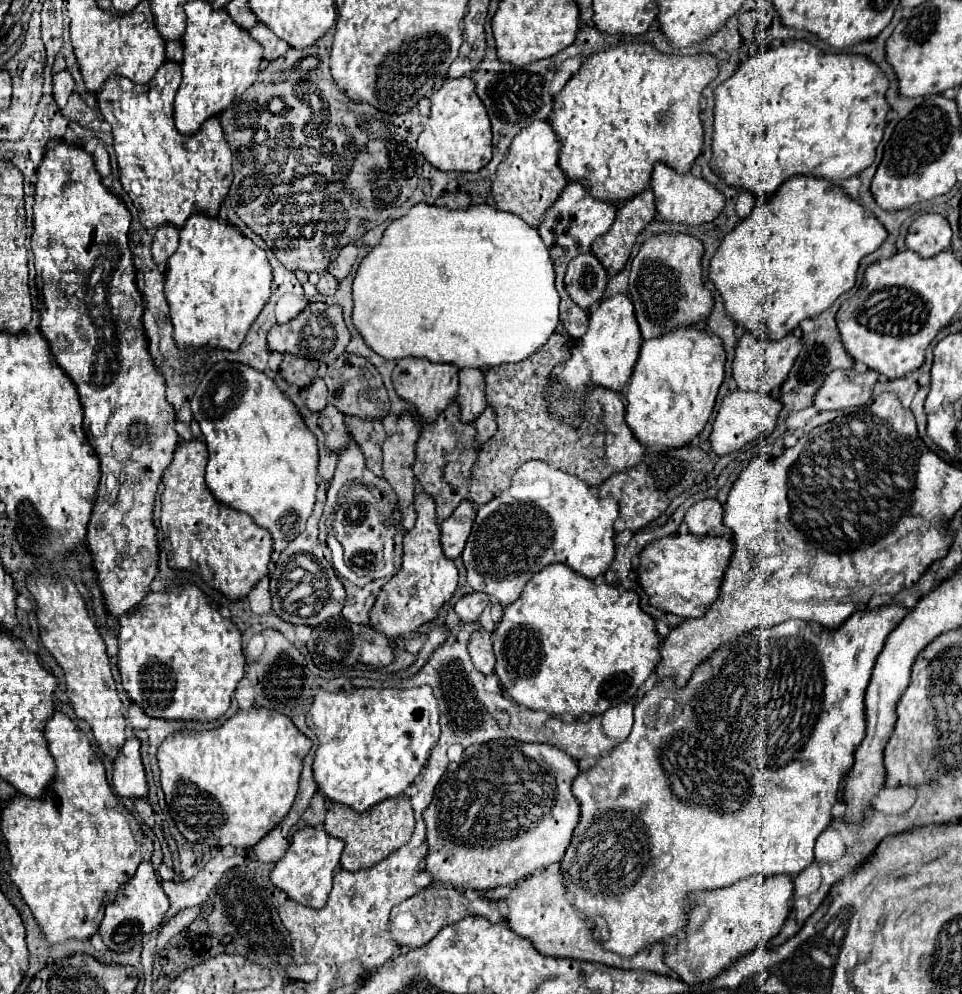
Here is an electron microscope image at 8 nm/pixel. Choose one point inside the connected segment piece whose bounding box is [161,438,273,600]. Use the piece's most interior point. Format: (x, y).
(231, 552)

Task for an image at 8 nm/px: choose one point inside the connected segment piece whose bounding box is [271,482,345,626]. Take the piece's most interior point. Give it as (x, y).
(305, 589)

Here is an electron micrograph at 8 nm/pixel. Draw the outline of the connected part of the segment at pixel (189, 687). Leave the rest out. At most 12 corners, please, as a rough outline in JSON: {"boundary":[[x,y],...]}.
{"boundary":[[191,584],[119,616],[129,700],[221,718],[241,632]]}

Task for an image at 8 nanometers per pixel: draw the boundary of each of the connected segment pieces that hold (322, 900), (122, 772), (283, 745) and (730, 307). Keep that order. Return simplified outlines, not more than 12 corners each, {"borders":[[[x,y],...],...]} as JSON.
{"borders":[[[323,828],[293,834],[271,882],[323,908],[343,840]],[[127,738],[113,764],[121,798],[147,798],[137,738]],[[239,710],[159,746],[189,842],[253,848],[295,802],[311,740]],[[789,178],[711,258],[727,314],[779,340],[855,286],[887,230]]]}

